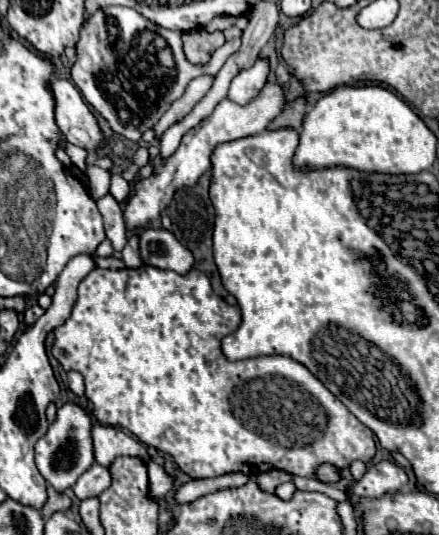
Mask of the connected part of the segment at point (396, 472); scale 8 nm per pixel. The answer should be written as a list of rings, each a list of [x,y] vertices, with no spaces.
[[[382,460],[370,466],[358,484],[344,491],[351,493],[351,501],[356,507],[361,497],[380,498],[386,492],[398,492],[406,482],[408,482],[408,476],[398,464],[390,460]]]

